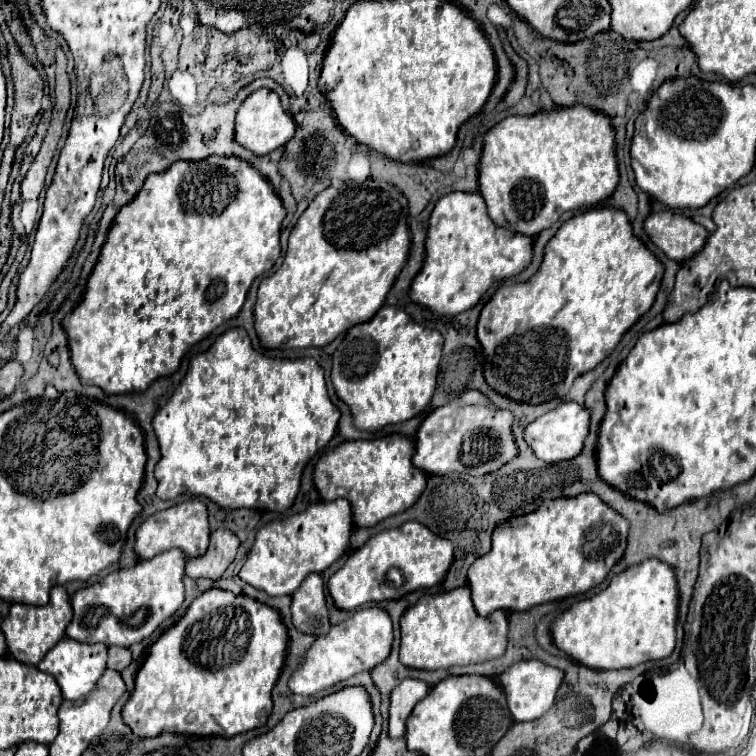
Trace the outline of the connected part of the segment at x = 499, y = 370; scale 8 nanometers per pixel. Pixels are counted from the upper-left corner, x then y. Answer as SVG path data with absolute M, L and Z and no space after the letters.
M606 206L576 214L550 238L544 248L544 260L532 278L500 286L484 304L476 324L476 338L484 354L486 382L498 394L526 404L542 404L566 396L572 382L602 362L622 334L650 310L662 274L664 268L658 258L632 234L624 210Z

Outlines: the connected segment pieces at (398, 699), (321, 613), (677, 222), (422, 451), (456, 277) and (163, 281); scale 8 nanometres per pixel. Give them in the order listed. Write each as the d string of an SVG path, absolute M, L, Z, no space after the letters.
M406 678L402 680L390 694L390 738L404 736L406 720L412 712L412 708L428 694L428 684L422 680Z
M320 574L308 576L292 594L292 622L304 634L320 636L328 632L330 622Z
M654 212L644 220L644 232L672 260L684 262L706 242L708 232L700 224L672 212Z
M468 390L446 406L432 410L424 418L416 432L416 450L412 462L426 474L462 472L472 476L484 476L496 472L518 452L510 430L512 420L512 412L500 410L484 394Z
M444 194L428 220L426 256L410 284L410 298L434 314L456 314L472 308L480 296L504 278L520 274L532 260L532 238L492 224L480 194Z
M212 156L212 158L198 160L198 162L174 162L168 170L148 176L142 190L134 196L134 200L128 202L116 214L108 230L108 238L100 250L98 262L88 276L84 298L76 306L76 310L72 310L72 314L68 314L68 318L62 322L66 336L68 336L70 360L80 376L80 382L94 384L102 388L106 394L126 394L126 392L142 392L148 388L152 380L174 374L180 366L182 356L190 350L190 346L206 338L224 320L234 318L240 312L246 300L246 292L252 286L254 278L266 274L274 266L274 262L280 256L280 224L284 216L286 216L286 210L280 198L274 194L274 188L268 184L268 180L264 180L264 176L260 176L256 168L252 168L248 162L236 160L236 156L230 156L230 158Z

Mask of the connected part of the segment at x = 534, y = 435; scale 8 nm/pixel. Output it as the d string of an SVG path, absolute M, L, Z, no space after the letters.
M564 402L554 410L542 414L534 422L530 422L524 428L524 440L540 460L554 464L562 460L570 460L572 456L576 456L576 452L580 452L580 448L584 446L584 438L588 434L588 424L590 424L590 416L588 412L584 412L584 406L576 402Z

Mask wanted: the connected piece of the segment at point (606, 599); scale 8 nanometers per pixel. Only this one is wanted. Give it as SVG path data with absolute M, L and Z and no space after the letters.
M648 558L614 576L600 594L574 602L550 624L550 636L560 650L586 668L622 670L670 656L676 644L676 616L676 574L658 558Z

